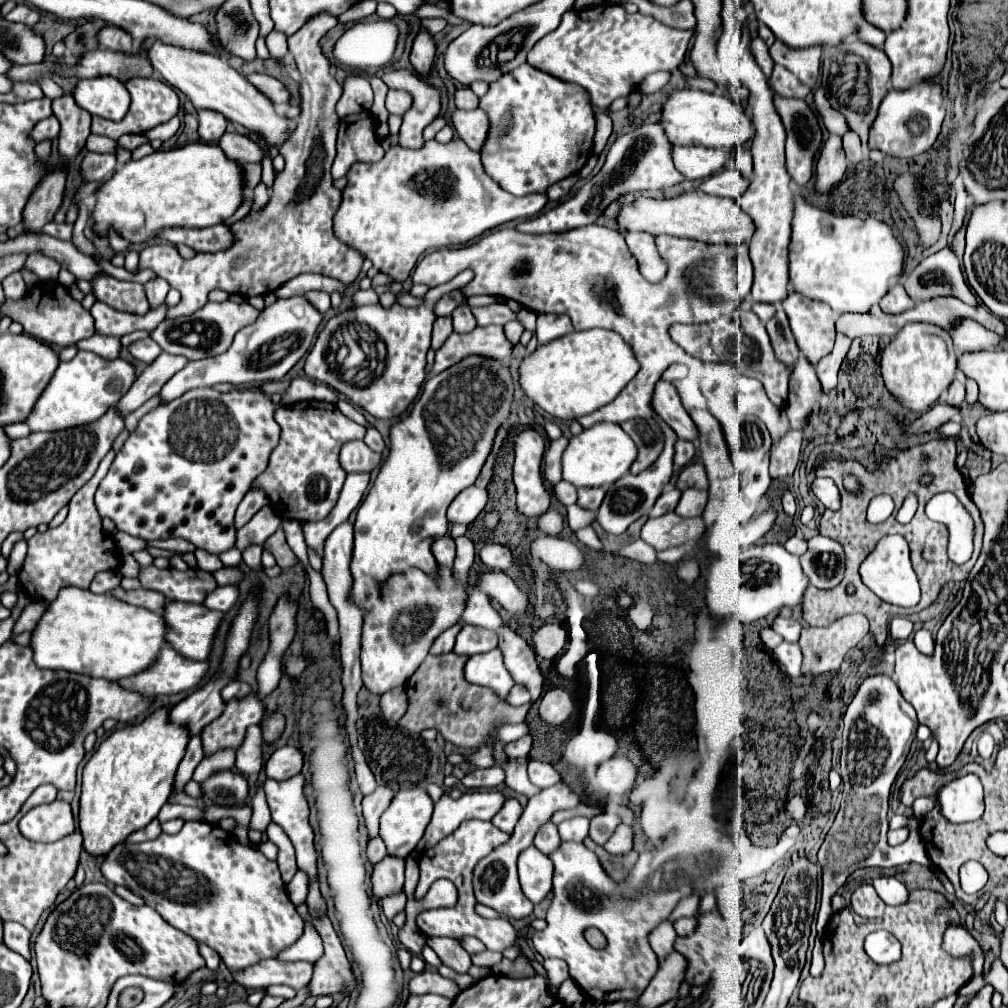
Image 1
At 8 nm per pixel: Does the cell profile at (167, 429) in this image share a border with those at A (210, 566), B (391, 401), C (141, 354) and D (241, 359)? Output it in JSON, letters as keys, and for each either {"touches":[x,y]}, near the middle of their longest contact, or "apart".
{"A":{"touches":[207,551]},"B":{"touches":[324,383]},"C":"apart","D":{"touches":[185,392]}}

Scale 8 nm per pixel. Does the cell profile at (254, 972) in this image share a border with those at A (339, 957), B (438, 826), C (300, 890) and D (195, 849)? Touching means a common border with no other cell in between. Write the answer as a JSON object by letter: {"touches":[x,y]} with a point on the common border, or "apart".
{"A":{"touches":[313,974]},"B":"apart","C":"apart","D":{"touches":[253,964]}}

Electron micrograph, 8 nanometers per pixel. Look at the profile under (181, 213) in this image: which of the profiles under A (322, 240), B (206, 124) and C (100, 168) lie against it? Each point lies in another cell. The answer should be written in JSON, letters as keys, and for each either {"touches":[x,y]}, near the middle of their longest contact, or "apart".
{"A":{"touches":[148,244]},"B":{"touches":[208,142]},"C":{"touches":[112,173]}}

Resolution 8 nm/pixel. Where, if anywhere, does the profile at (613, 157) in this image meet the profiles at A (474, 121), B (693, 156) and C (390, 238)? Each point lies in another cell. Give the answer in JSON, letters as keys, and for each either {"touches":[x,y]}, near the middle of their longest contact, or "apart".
{"A":"apart","B":{"touches":[675,166]},"C":{"touches":[530,217]}}

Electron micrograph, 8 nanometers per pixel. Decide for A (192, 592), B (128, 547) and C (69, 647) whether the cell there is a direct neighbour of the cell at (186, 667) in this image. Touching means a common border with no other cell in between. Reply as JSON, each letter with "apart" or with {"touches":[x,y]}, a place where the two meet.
{"A":"apart","B":"apart","C":{"touches":[145,668]}}

